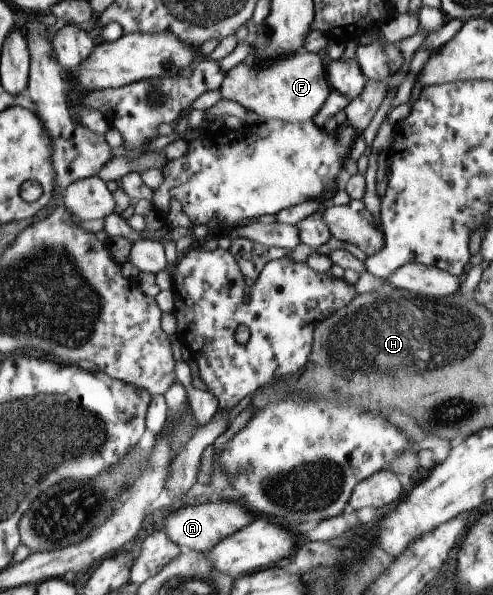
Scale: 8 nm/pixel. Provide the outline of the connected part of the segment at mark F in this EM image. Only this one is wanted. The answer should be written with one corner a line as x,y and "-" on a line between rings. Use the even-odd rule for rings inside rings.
304,48
295,54
269,60
261,66
239,63
226,74
219,89
223,99
233,100
255,112
261,121
273,119
289,122
313,120
332,90
325,78
321,58

